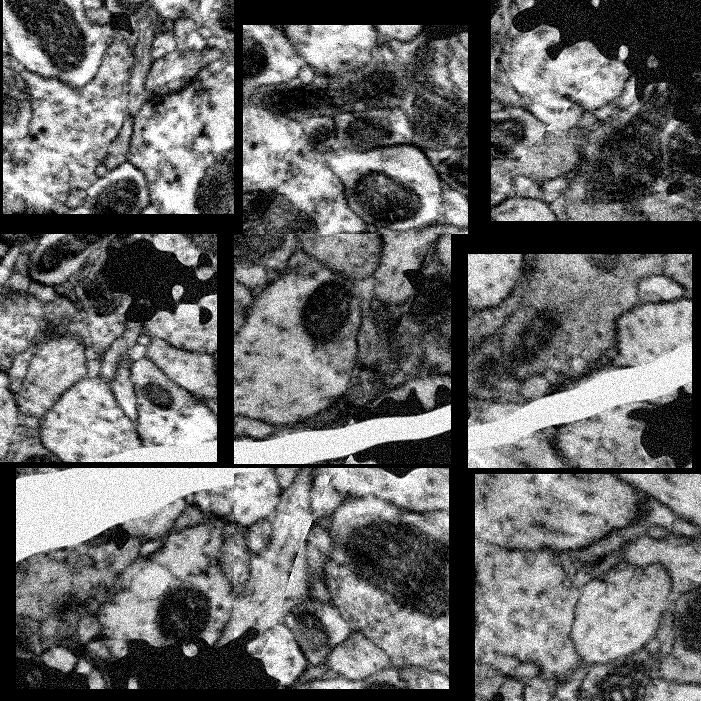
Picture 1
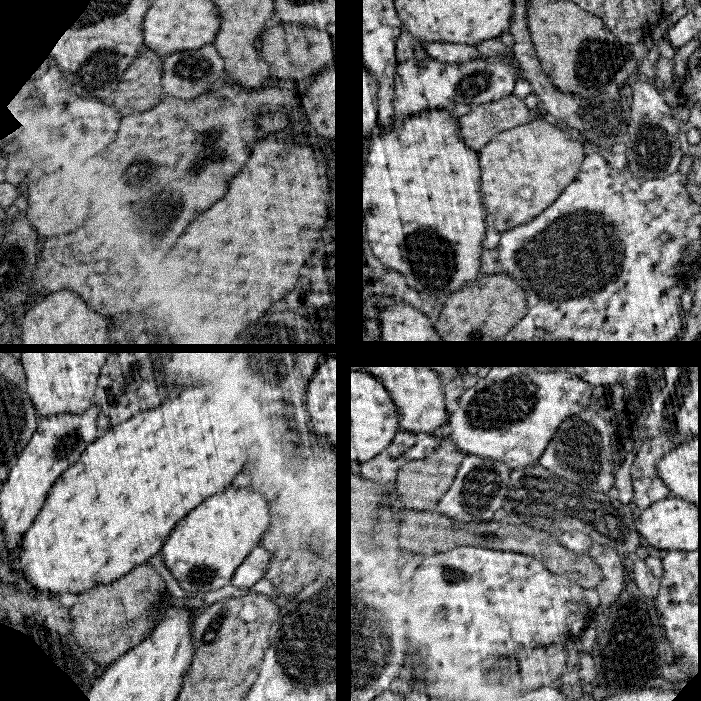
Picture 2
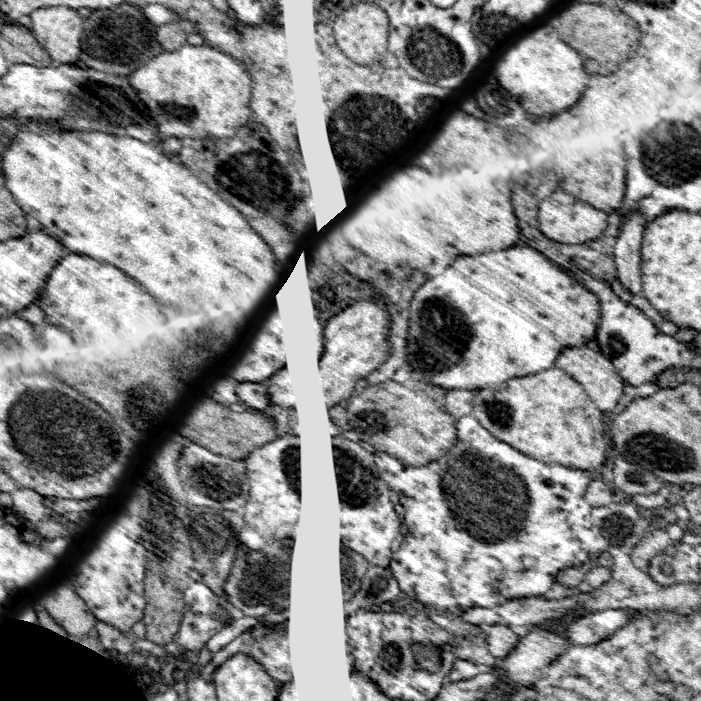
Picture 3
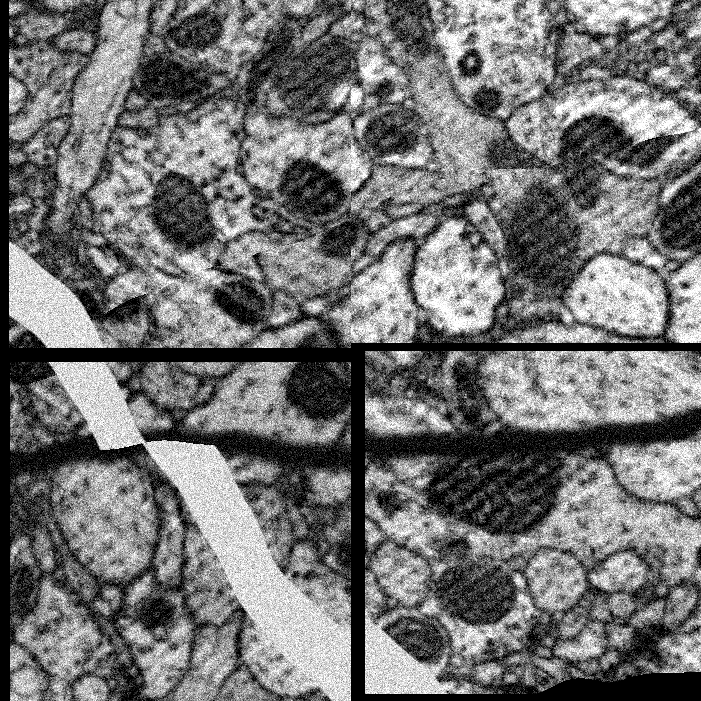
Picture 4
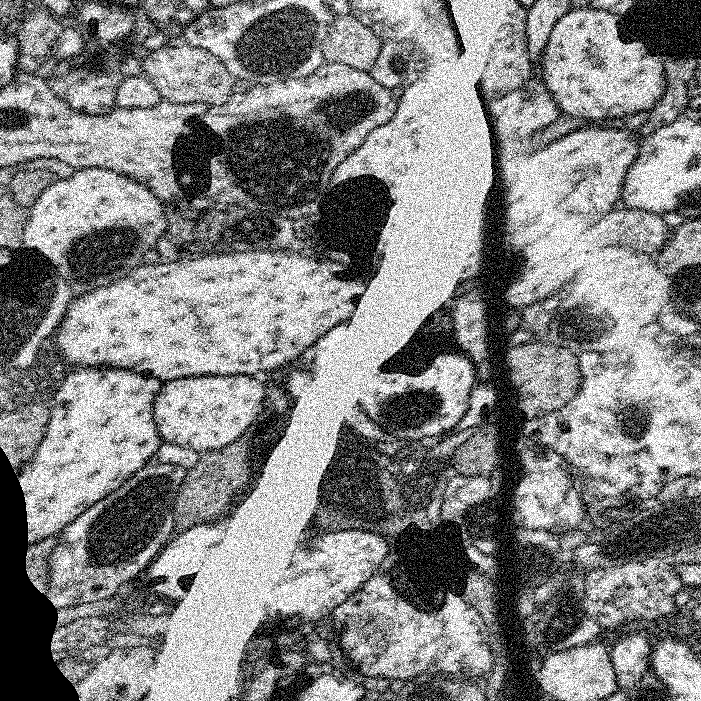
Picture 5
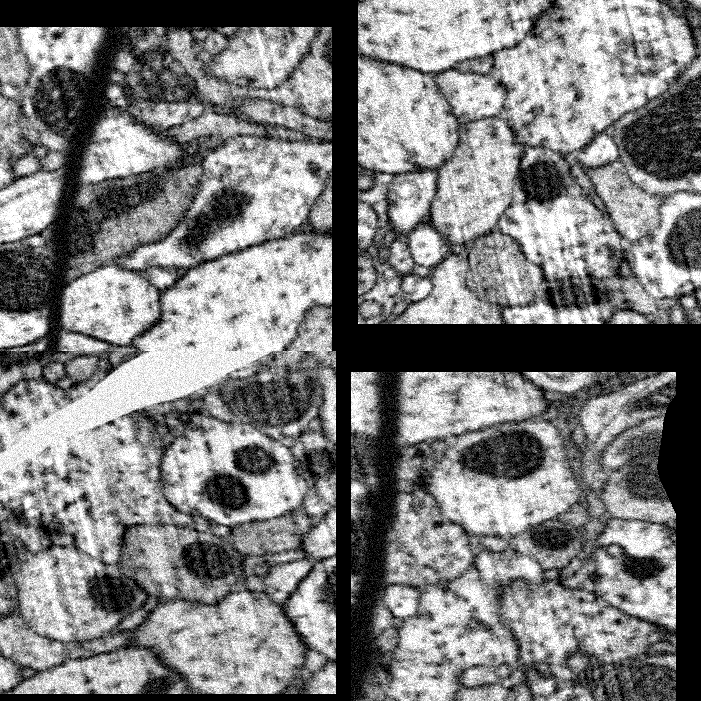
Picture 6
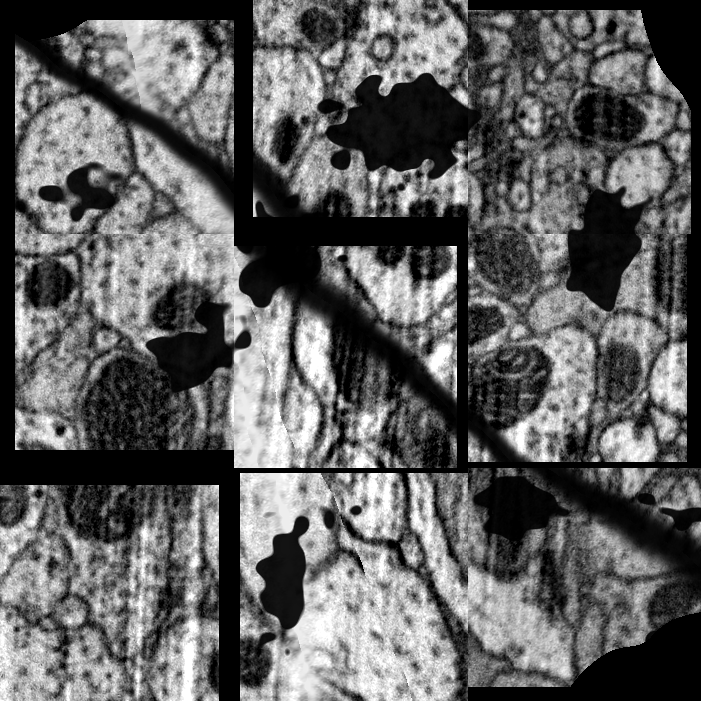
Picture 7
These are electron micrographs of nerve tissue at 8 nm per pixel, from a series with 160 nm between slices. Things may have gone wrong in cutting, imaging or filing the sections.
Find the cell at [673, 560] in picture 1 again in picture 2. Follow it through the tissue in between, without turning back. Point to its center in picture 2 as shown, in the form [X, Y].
[57, 441]

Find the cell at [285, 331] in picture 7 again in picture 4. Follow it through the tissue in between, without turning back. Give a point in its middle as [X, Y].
[603, 389]

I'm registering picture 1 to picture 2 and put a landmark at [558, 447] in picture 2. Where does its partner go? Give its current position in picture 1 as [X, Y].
[389, 134]

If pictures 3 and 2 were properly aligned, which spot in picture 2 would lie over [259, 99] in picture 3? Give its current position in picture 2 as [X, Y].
[89, 313]

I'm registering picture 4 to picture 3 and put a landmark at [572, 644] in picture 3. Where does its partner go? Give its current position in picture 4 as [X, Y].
[81, 109]

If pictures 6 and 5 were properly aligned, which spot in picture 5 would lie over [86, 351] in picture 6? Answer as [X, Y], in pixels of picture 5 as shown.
[661, 520]

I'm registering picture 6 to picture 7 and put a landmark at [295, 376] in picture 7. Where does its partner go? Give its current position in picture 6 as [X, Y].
[15, 347]

